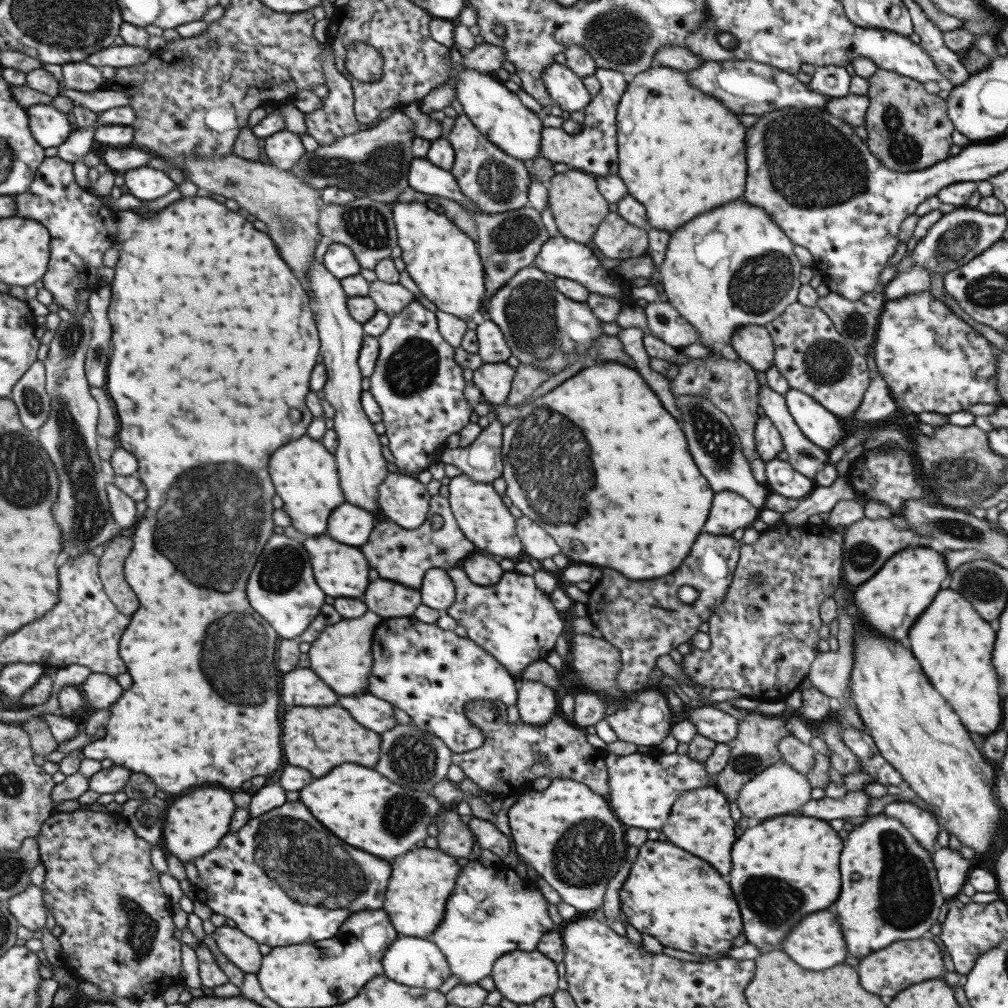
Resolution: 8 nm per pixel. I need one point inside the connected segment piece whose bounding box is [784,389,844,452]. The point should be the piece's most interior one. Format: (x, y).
(824, 429)

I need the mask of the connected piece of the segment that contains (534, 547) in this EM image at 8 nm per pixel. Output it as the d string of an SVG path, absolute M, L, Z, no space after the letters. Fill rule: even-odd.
M527 516L517 519L515 529L522 544L524 544L524 552L534 560L542 561L544 558L552 558L560 552L560 548L550 538L550 534L546 534L536 522L530 520Z

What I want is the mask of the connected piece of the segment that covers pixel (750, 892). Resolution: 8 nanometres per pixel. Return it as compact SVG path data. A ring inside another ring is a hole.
M800 814L780 815L746 830L732 848L730 886L742 912L743 933L747 936L747 942L755 944L759 949L768 944L780 944L804 916L816 910L824 910L836 902L840 894L840 852L842 840L828 822Z

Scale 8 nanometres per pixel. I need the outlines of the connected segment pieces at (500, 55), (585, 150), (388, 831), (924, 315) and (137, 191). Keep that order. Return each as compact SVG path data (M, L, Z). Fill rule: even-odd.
M485 41L472 50L464 51L462 55L463 68L471 68L484 74L492 74L502 67L502 62L506 61L505 50L501 46L494 46Z
M597 68L594 75L600 81L601 89L597 96L591 98L588 107L583 111L585 118L580 132L568 135L562 128L542 128L541 151L538 152L538 156L548 159L553 164L566 164L592 176L618 175L616 114L629 82L626 82L624 74L617 70Z
M358 764L336 766L328 776L302 788L300 800L308 806L312 816L338 838L382 860L394 860L406 854L416 842L428 838L426 828L444 810L432 793L402 788L380 772Z
M929 291L885 301L878 321L872 353L882 379L887 382L892 398L901 410L911 410L916 415L920 412L949 415L953 412L966 411L972 404L1001 403L998 374L996 374L997 356L1001 350Z
M147 166L132 168L123 174L126 188L140 200L156 200L178 186L166 172Z

